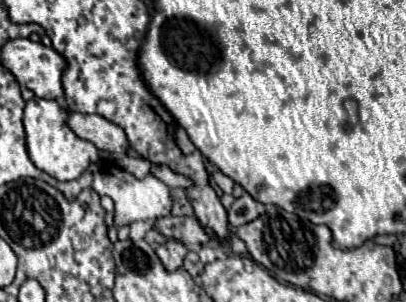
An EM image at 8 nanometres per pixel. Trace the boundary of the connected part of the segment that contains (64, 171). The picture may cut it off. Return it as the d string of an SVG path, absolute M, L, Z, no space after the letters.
M32 97L24 109L24 129L26 129L26 143L32 163L58 181L78 179L82 171L88 169L90 163L98 161L96 145L86 139L80 139L68 127L68 109L62 107L58 101Z

